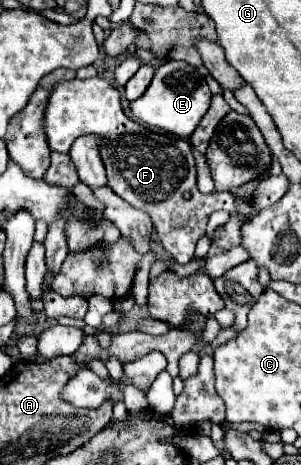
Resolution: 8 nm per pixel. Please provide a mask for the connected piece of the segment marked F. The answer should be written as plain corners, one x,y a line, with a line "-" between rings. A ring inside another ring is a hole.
101,77
57,83
47,99
43,127
51,151
59,153
69,153
69,147
79,135
99,133
103,137
101,157
105,161
109,187
113,187
129,205
149,213
163,249
177,263
193,259
197,239
205,235
207,219
213,211
225,209
237,213
237,199
233,193
215,191
205,195
197,189
189,141
151,131
145,125
127,119
119,103
119,91

